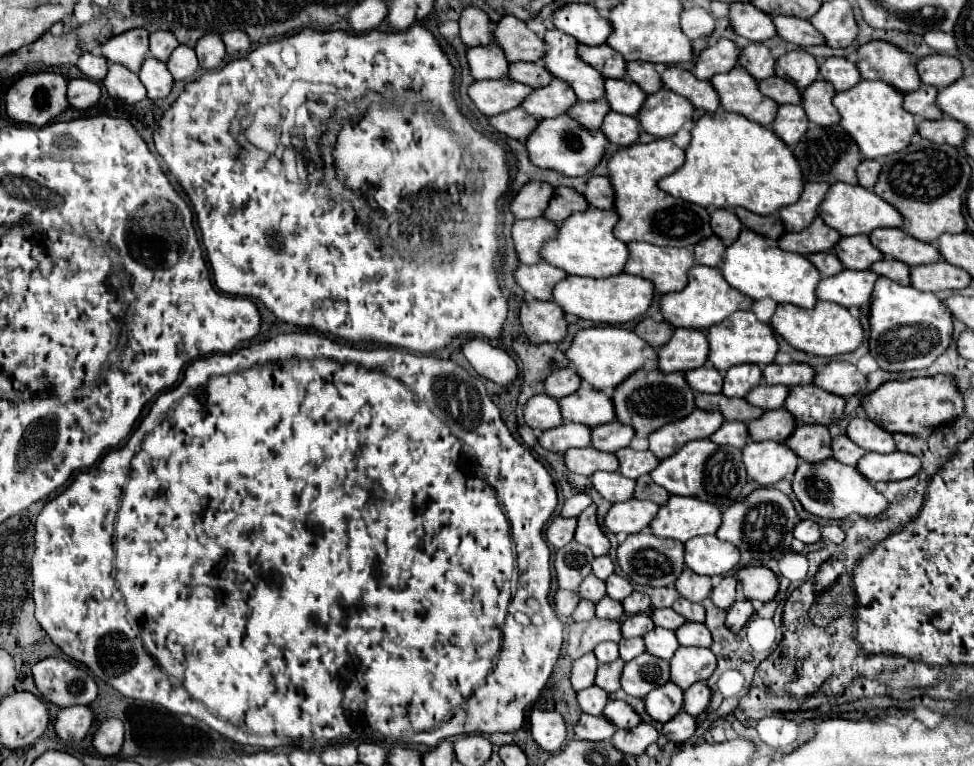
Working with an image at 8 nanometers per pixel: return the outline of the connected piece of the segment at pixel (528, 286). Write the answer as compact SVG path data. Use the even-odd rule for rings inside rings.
M535 263L535 265L519 265L515 271L513 271L513 277L515 277L515 283L525 291L525 293L531 293L535 299L541 299L541 301L547 301L551 291L553 291L553 285L559 283L567 273L549 265L549 263Z

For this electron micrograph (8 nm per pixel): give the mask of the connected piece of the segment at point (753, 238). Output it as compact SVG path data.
M741 229L737 241L725 249L721 275L733 289L745 293L753 301L769 297L775 303L791 303L803 309L813 309L817 303L815 287L821 279L805 255L777 249L775 243L767 243L767 237L761 237L751 229Z

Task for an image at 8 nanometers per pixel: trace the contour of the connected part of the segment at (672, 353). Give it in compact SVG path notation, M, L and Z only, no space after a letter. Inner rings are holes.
M673 329L671 339L657 353L657 367L661 373L691 371L707 363L709 343L697 329Z

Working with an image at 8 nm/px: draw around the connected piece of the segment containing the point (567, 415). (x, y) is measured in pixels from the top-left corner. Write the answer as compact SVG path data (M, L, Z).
M583 387L569 397L557 401L561 405L561 415L565 423L581 423L589 427L597 427L603 423L611 423L615 419L615 409L611 397L601 391Z

